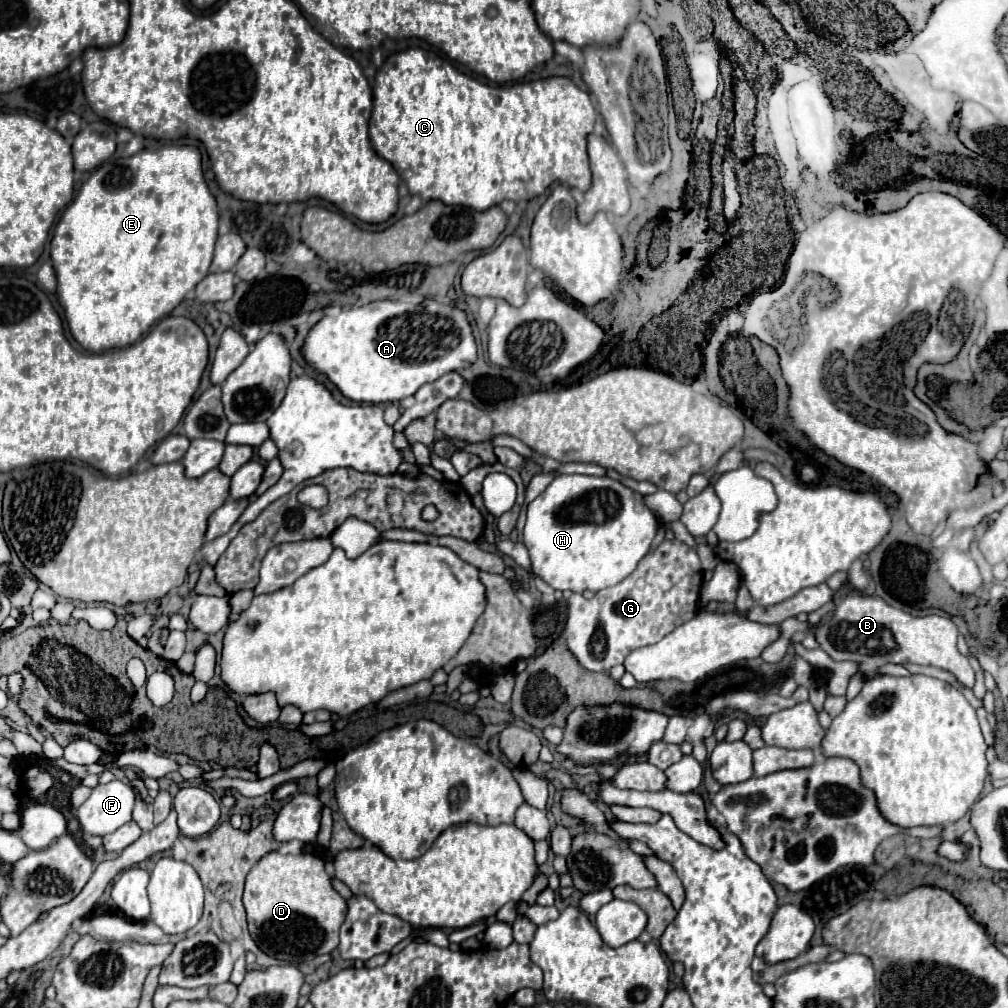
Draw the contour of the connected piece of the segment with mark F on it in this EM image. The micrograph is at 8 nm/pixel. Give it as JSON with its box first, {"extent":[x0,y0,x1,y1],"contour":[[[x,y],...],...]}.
{"extent":[76,779,134,835],"contour":[[[116,779],[98,785],[88,801],[76,811],[76,817],[86,833],[108,835],[132,819],[134,801],[134,789]]]}

